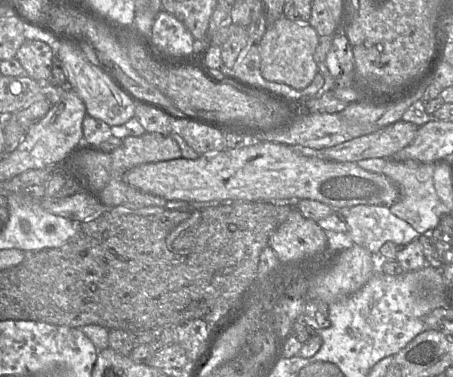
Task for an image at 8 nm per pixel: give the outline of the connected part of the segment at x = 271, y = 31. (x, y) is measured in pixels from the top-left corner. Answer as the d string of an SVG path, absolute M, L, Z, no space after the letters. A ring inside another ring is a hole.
M285 16L270 23L258 44L263 77L268 81L285 83L295 89L309 86L318 72L315 51L319 38L317 31L309 23L298 23Z

